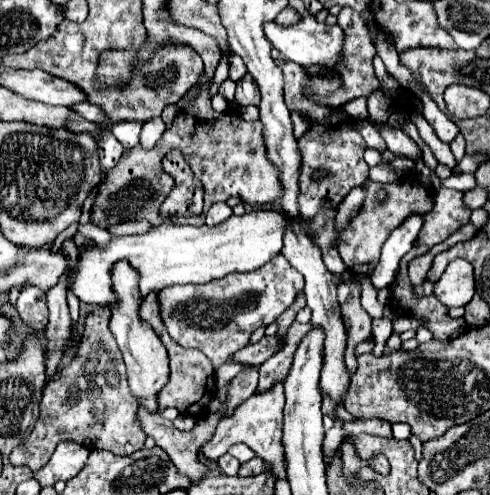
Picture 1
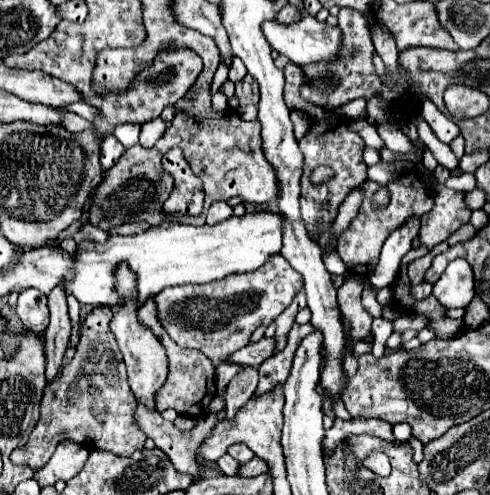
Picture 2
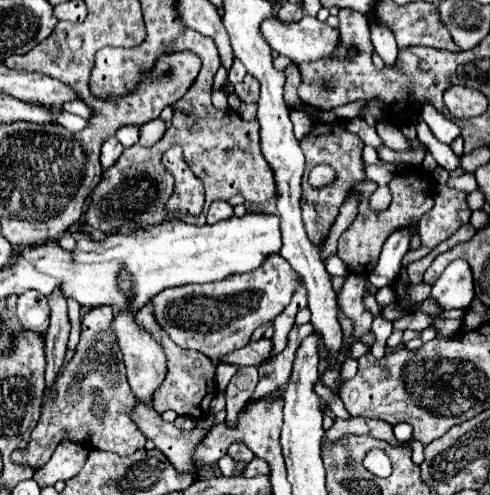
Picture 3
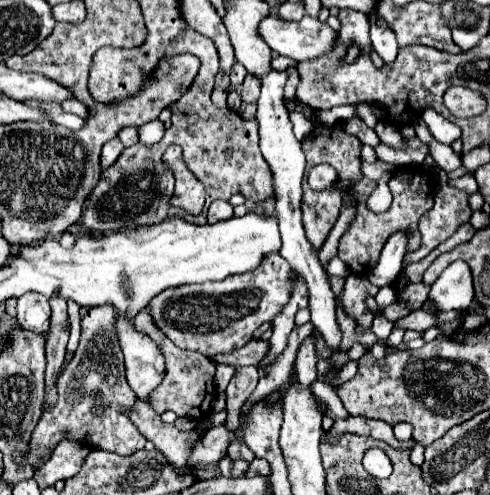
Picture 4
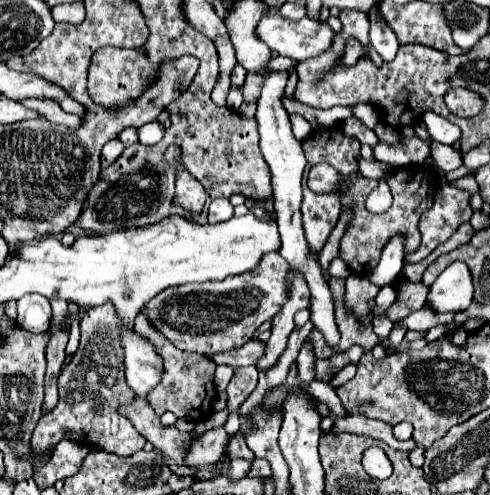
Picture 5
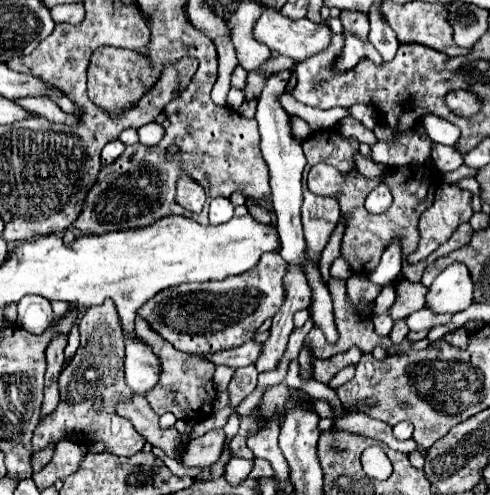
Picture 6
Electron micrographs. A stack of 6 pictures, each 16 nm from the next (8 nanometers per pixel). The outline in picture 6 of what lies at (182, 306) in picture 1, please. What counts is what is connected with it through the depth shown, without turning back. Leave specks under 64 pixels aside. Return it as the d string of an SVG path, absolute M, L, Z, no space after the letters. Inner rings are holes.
M268 252L260 258L254 270L244 274L228 276L220 282L192 282L166 288L148 300L148 304L144 304L138 314L142 314L156 332L160 332L182 352L214 354L228 348L238 348L240 344L252 340L256 328L264 320L272 318L284 304L286 272L288 262L278 256L278 252Z

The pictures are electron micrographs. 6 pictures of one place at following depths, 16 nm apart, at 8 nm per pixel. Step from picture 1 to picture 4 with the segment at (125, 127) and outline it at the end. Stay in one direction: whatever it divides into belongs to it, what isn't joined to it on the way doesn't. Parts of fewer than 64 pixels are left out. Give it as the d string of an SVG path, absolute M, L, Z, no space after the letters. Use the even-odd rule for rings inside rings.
M130 126L130 128L122 128L122 132L120 134L116 134L116 138L128 148L128 146L132 146L132 144L136 144L138 142L138 128L136 126Z

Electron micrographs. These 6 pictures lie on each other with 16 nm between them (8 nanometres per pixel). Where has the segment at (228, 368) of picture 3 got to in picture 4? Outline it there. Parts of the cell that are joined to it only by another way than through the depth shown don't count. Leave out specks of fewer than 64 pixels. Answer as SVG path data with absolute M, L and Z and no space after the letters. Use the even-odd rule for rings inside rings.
M218 364L218 368L216 368L216 390L224 392L234 374L236 374L236 368L228 368L228 364L222 364L222 366Z

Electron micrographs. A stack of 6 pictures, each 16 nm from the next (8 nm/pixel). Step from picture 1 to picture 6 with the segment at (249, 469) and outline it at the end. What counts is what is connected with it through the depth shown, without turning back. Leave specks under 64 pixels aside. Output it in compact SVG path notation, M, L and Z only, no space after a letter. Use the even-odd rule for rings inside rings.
M254 460L254 468L250 472L250 478L266 478L266 476L272 476L272 468L268 464L268 460Z

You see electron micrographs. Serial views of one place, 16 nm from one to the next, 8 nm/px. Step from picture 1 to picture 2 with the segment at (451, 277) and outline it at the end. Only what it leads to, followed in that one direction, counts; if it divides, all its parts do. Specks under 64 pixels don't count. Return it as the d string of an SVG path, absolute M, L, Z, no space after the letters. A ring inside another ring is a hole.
M460 258L450 262L440 280L434 284L432 296L436 296L446 308L466 308L474 296L472 266Z

